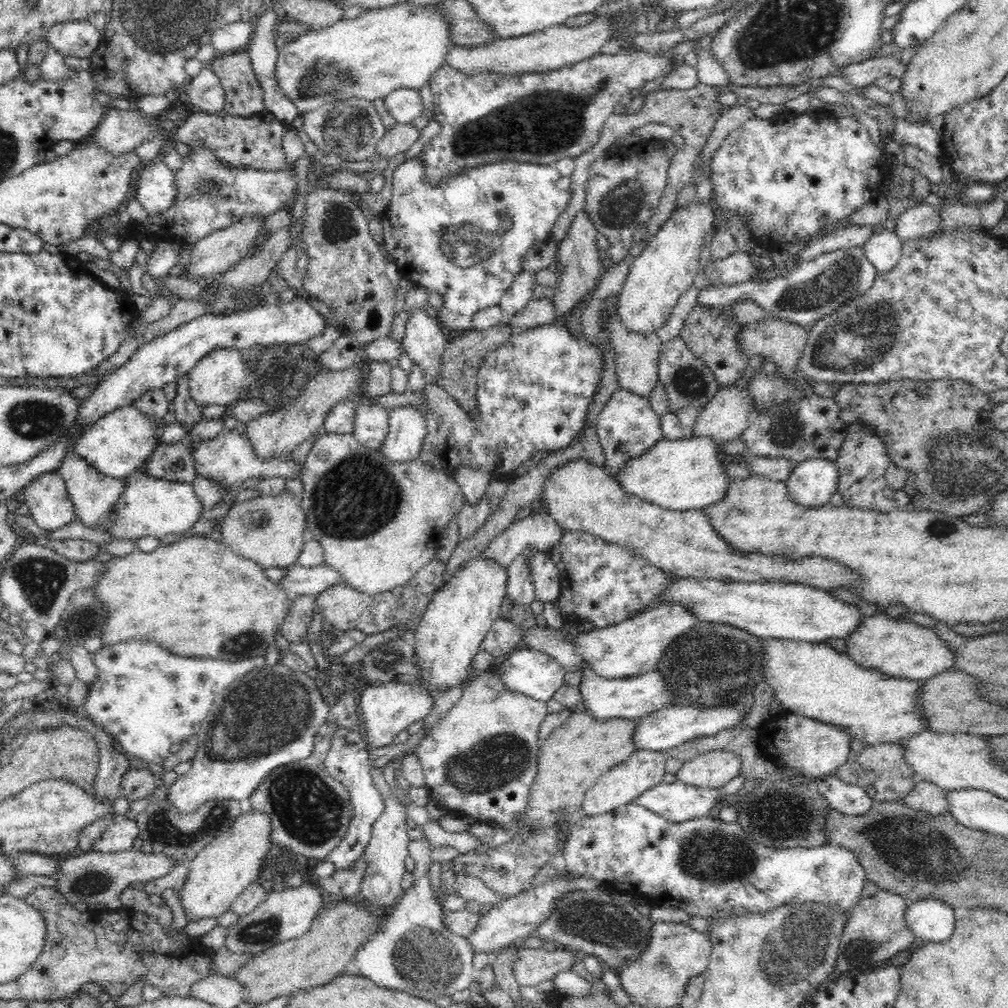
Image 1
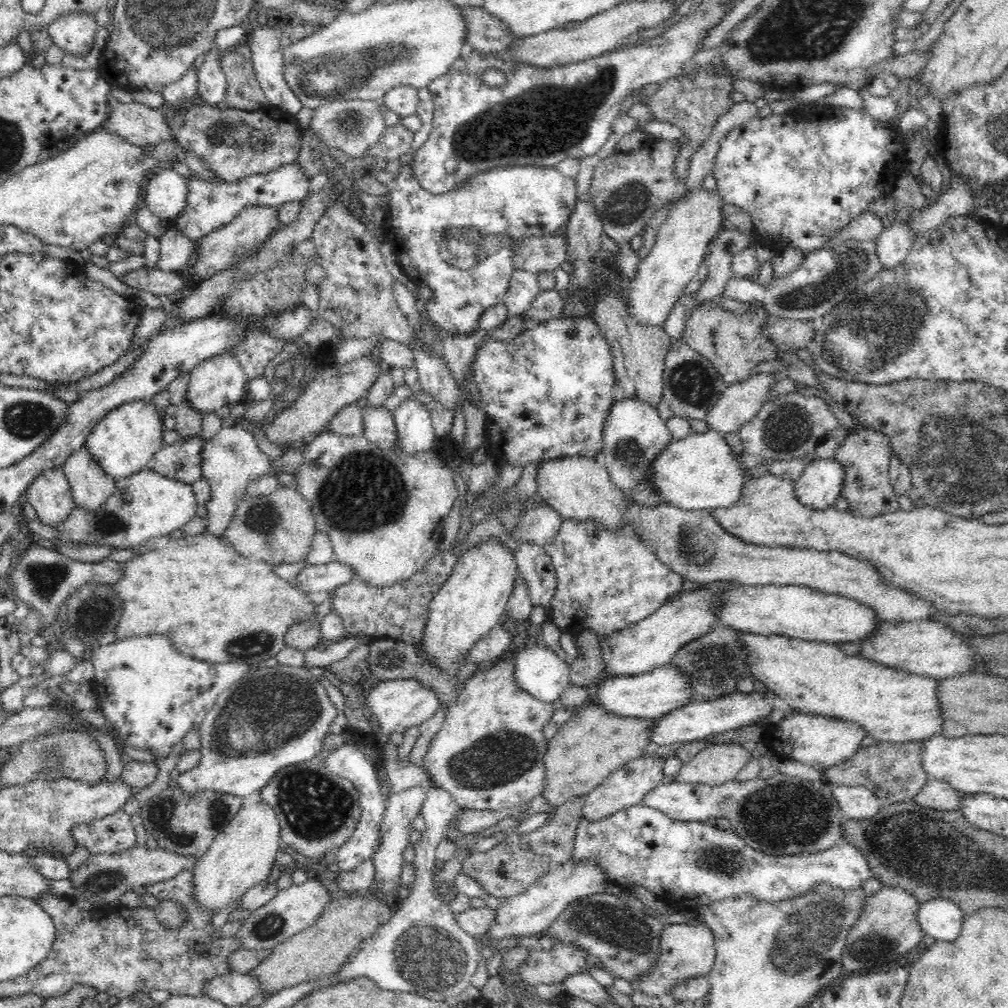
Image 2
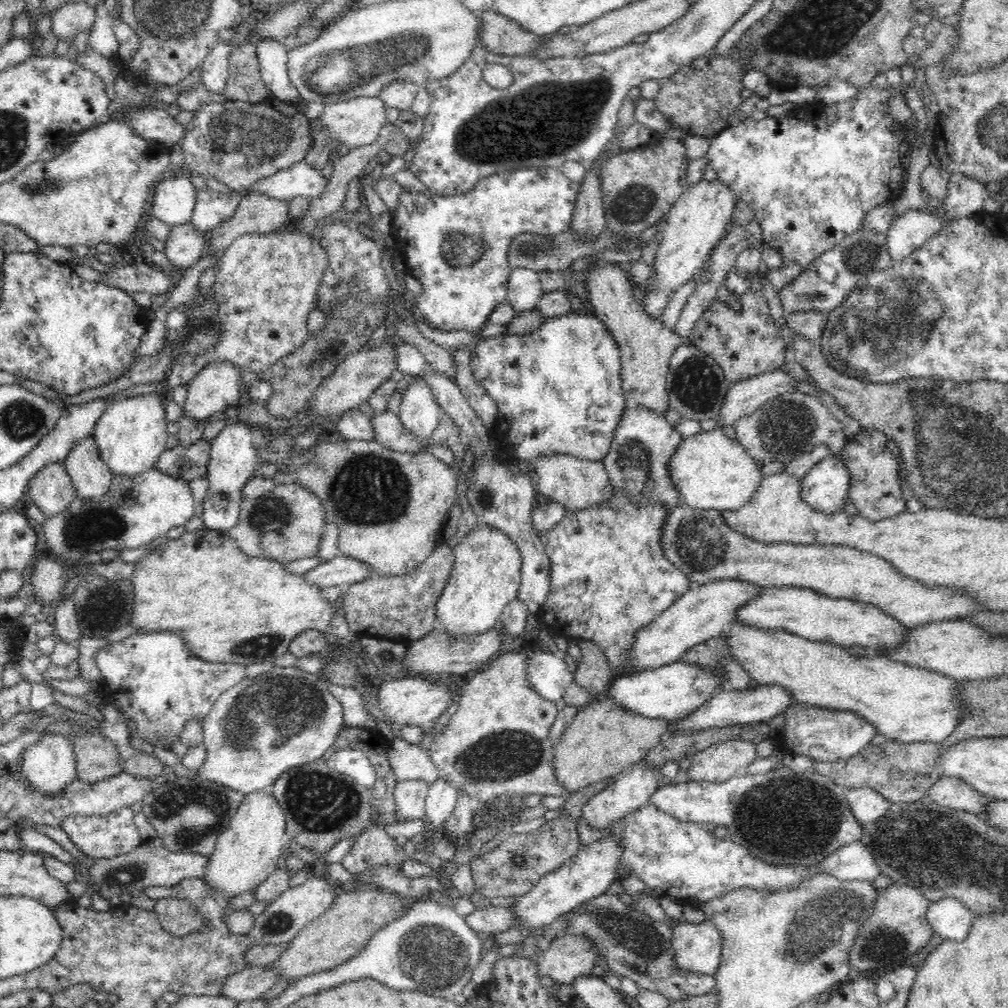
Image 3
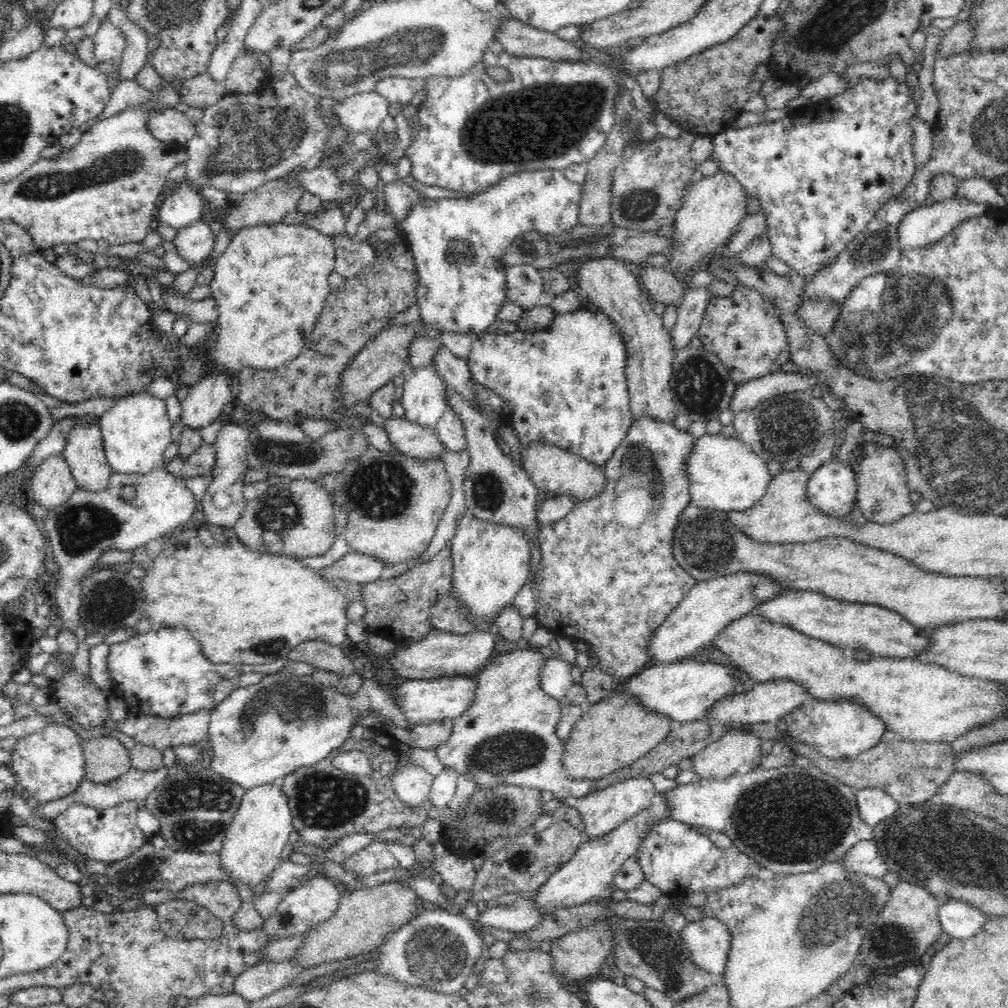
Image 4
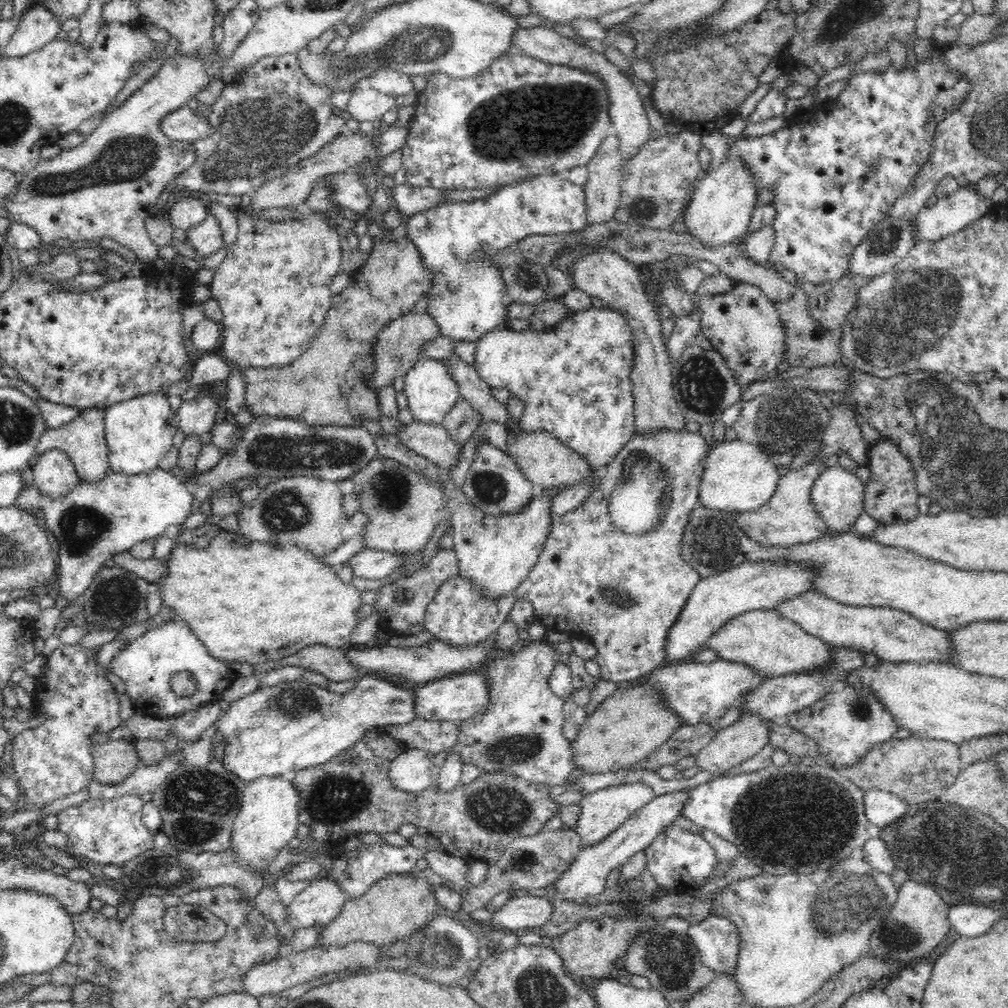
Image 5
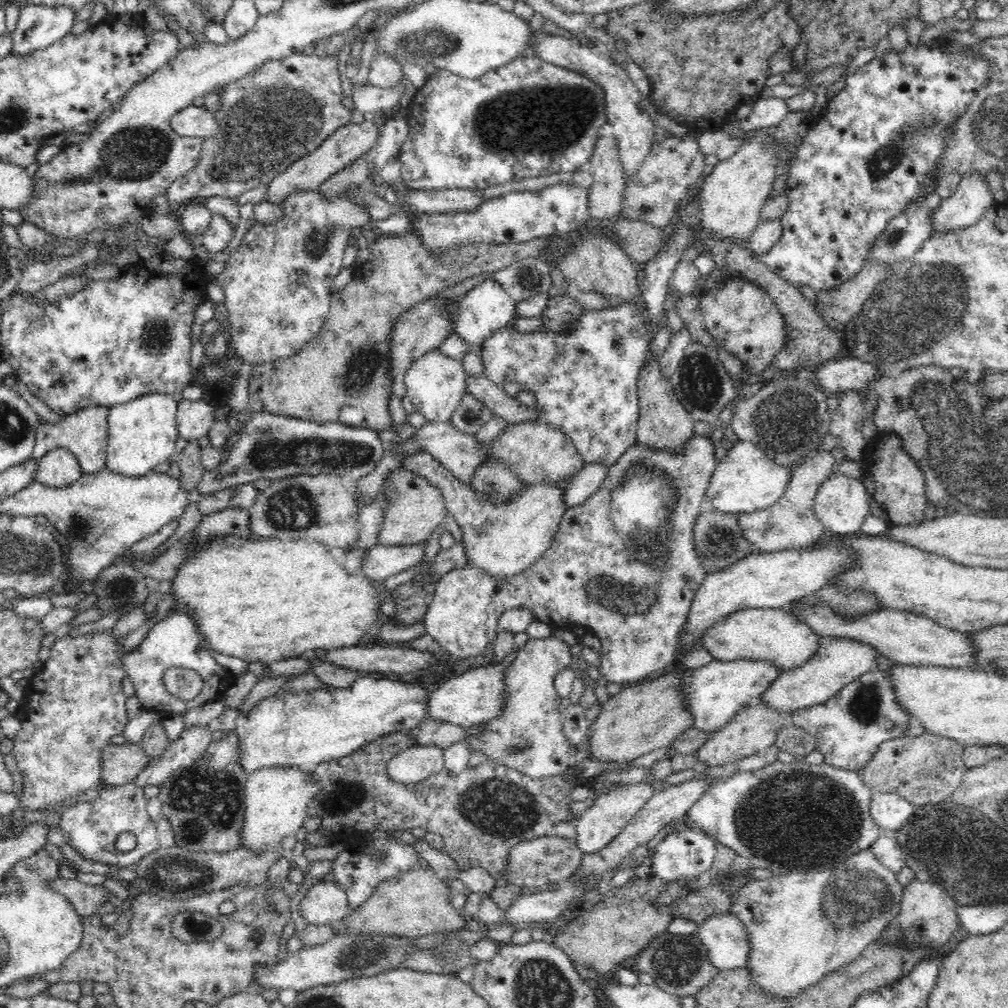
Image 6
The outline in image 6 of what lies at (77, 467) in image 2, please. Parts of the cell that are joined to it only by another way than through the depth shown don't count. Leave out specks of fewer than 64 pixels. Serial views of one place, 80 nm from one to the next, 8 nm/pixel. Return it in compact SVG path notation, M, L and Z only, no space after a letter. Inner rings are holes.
M88 406L68 415L56 424L48 424L40 420L40 426L36 432L35 447L33 448L33 458L39 460L49 450L62 447L70 450L78 459L83 475L94 474L94 472L106 469L108 415L108 406Z

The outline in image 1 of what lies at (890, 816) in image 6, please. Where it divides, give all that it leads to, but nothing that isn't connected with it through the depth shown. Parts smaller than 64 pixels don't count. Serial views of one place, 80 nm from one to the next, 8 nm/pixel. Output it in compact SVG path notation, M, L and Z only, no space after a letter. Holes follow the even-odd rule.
M834 774L815 779L813 783L829 802L829 806L844 815L865 814L875 802L863 788L847 784Z

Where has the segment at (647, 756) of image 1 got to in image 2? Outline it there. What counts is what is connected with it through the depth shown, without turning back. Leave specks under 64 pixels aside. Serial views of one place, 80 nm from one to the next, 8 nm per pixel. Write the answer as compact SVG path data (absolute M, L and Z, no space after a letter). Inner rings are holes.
M654 750L629 760L622 768L603 778L596 788L585 795L585 803L582 805L583 817L590 821L602 820L608 818L610 814L616 814L618 810L642 803L646 793L662 783L663 772L664 761L654 753Z

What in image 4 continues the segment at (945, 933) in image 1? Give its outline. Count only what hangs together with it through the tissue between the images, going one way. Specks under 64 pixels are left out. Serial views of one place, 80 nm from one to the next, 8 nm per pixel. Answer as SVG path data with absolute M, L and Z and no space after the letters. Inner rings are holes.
M948 899L939 906L938 920L942 930L952 936L966 940L983 929L984 921L990 916L958 900Z

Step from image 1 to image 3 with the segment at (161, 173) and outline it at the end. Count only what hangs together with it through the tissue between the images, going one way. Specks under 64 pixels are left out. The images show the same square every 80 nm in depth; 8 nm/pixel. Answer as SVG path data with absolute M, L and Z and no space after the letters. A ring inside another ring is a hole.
M177 173L157 183L152 214L170 226L186 224L192 218L197 192L188 174Z

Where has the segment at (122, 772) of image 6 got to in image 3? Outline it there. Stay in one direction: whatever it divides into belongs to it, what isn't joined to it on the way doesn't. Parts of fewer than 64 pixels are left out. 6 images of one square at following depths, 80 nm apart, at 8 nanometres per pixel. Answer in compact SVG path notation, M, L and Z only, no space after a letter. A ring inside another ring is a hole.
M73 734L77 778L98 782L123 772L123 763L114 743L101 734Z

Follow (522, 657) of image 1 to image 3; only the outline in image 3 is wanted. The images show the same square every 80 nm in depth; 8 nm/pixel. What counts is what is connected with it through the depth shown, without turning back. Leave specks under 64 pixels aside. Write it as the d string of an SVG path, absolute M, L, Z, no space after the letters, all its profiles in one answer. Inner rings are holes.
M528 652L528 666L526 666L526 675L528 675L529 685L546 700L557 701L564 696L566 689L574 683L573 673L568 670L568 666L562 655L550 654L550 652Z

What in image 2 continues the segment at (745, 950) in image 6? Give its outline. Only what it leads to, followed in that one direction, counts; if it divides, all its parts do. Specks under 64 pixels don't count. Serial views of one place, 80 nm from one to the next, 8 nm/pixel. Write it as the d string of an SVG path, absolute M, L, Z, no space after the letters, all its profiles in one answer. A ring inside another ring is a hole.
M705 923L702 925L664 924L659 943L660 952L655 965L650 967L647 973L631 980L630 984L636 992L655 996L662 999L665 1004L669 1004L672 1002L670 990L678 982L694 976L704 976L710 972L716 956L714 933Z

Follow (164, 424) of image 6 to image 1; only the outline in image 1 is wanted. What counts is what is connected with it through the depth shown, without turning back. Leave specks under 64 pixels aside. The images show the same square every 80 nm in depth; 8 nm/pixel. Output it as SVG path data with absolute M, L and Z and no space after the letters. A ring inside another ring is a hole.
M133 404L102 415L89 426L75 442L73 454L85 460L92 468L108 477L126 479L141 468L160 443L157 420L140 413Z

